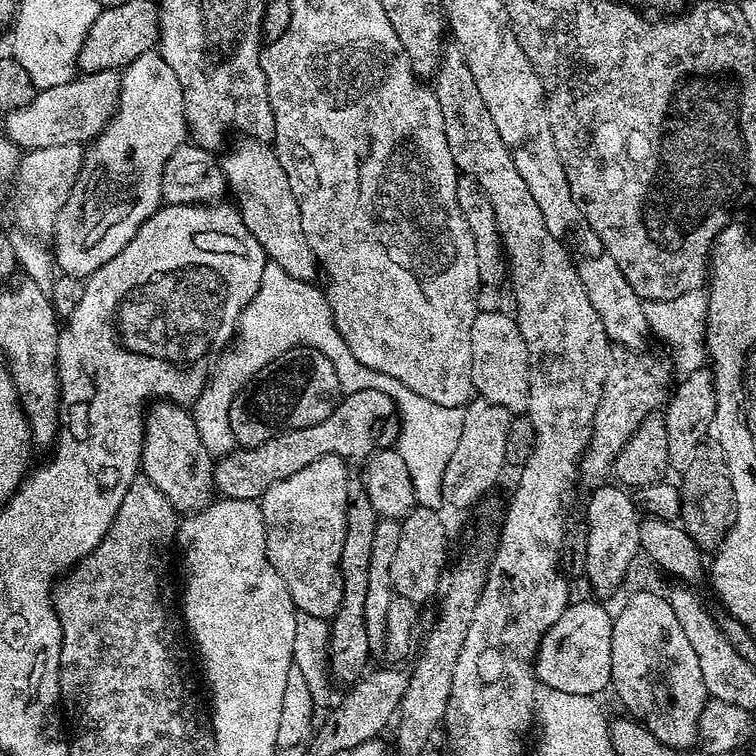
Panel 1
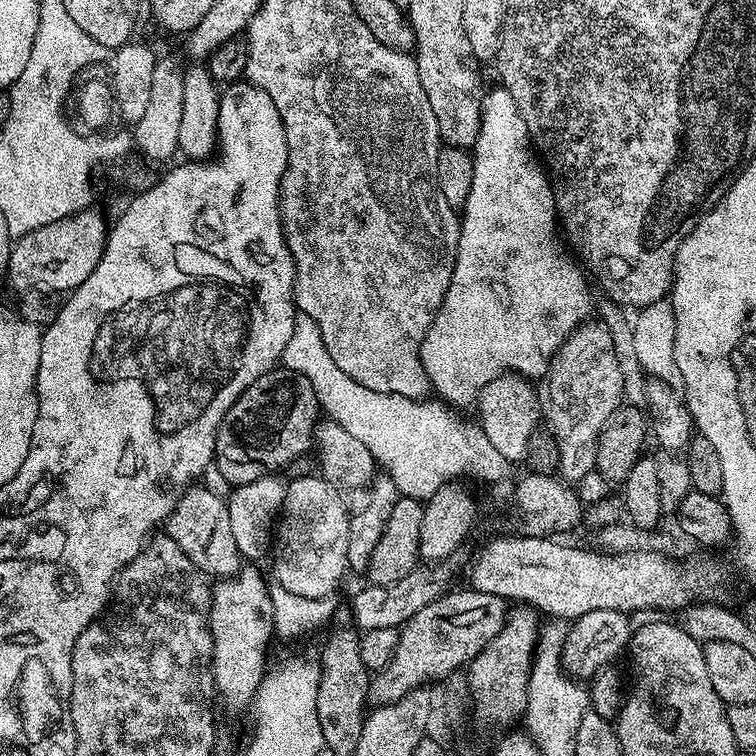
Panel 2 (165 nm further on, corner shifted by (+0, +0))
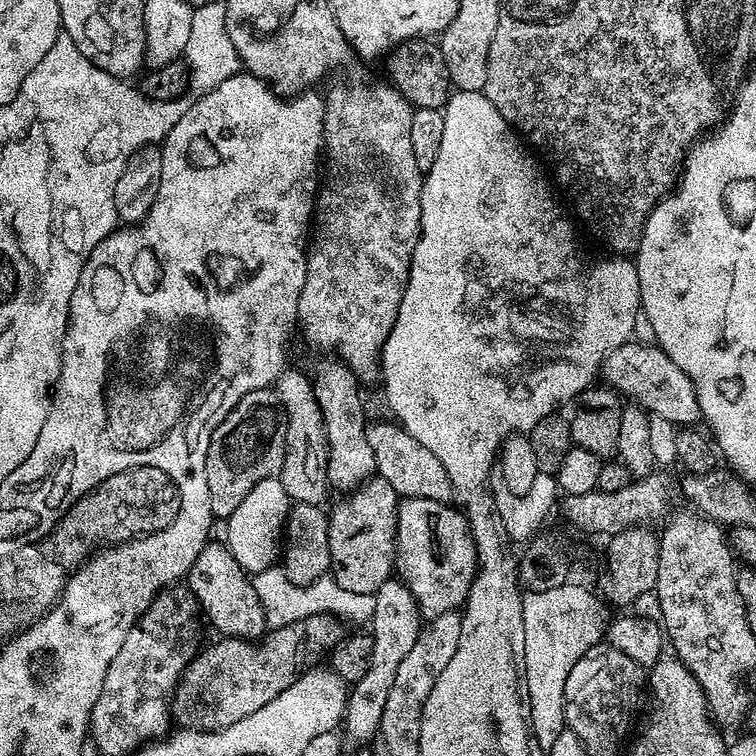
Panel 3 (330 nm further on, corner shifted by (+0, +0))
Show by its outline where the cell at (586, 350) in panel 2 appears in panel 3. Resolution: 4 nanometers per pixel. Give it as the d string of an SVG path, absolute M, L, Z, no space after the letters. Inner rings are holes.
M644 342L618 346L618 350L604 360L602 380L613 392L624 398L634 398L635 403L651 415L661 415L675 426L696 426L701 423L694 382L690 382L690 378L682 374L682 370L678 370L678 366L674 366L674 362L658 346L649 346Z

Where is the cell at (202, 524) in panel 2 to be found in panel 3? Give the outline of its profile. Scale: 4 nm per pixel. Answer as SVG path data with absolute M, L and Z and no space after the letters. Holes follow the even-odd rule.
M223 543L205 544L202 554L198 554L188 572L186 586L195 594L207 623L209 620L220 631L221 637L237 636L240 640L255 641L265 635L264 611L252 585L252 576L244 571L244 567L232 557L232 551Z

